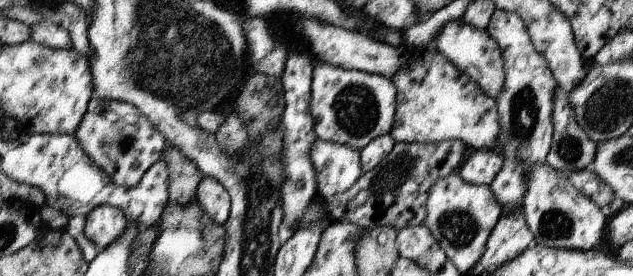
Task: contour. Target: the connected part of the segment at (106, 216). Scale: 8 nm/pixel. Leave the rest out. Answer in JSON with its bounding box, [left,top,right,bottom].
[84,204,128,249]

